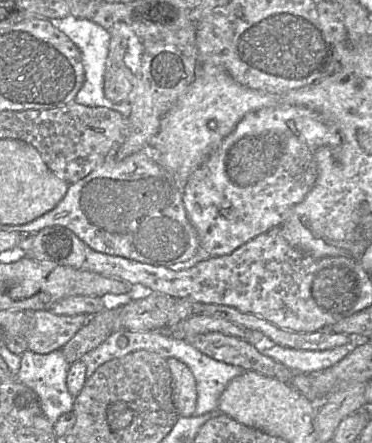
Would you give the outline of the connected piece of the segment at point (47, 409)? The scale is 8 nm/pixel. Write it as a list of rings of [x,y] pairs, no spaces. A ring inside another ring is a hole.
[[[27,350],[21,354],[21,366],[17,380],[31,388],[39,397],[42,410],[51,424],[55,424],[64,413],[72,411],[75,398],[69,392],[66,379],[70,365],[66,361],[61,350],[50,353],[38,354]]]

